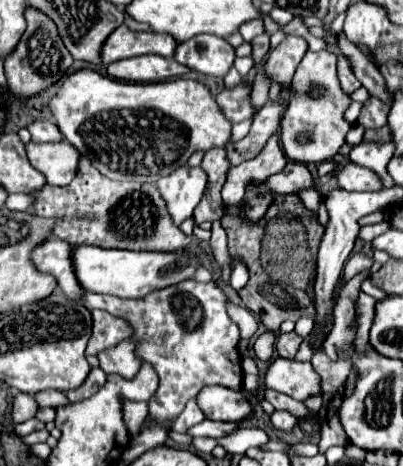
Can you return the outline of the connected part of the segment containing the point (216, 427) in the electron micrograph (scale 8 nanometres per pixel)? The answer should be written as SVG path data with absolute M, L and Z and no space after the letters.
M203 420L199 424L195 424L189 434L191 436L211 436L211 438L221 438L227 436L231 432L235 432L239 428L239 424L233 422L213 422L213 420Z

